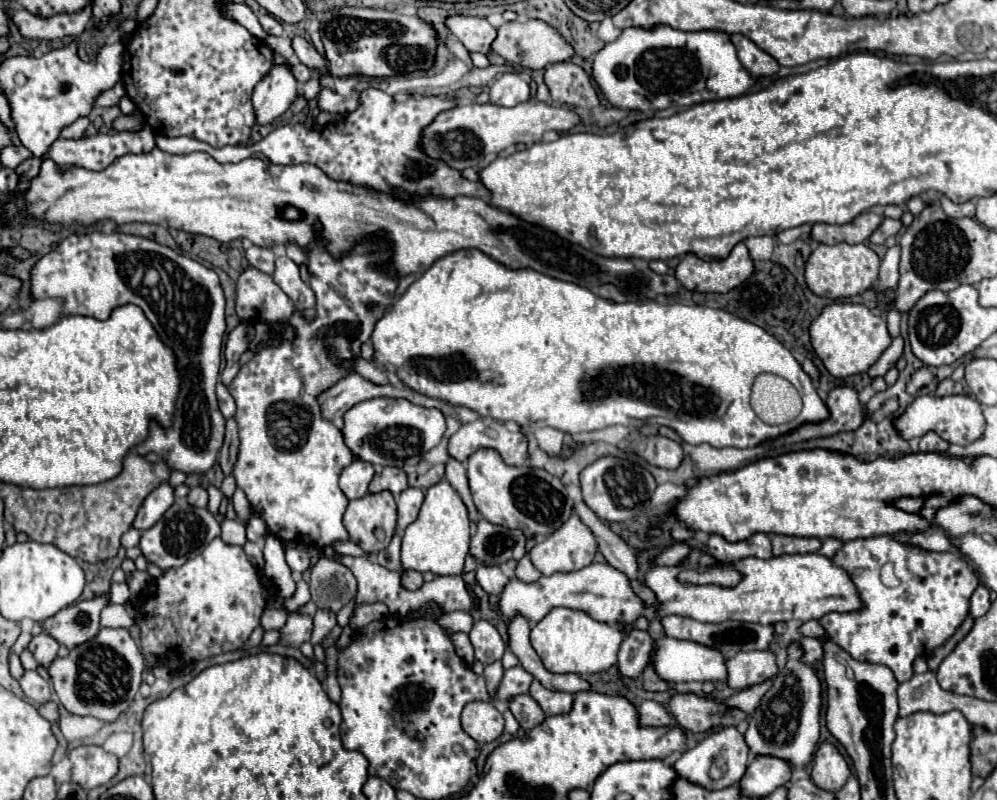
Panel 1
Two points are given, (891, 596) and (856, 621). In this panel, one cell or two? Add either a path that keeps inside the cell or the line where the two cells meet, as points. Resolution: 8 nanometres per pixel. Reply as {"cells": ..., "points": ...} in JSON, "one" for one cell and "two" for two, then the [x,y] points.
{"cells":"one","points":[[874,611]]}

